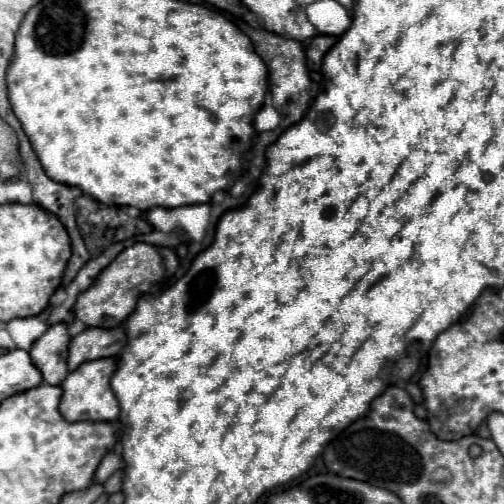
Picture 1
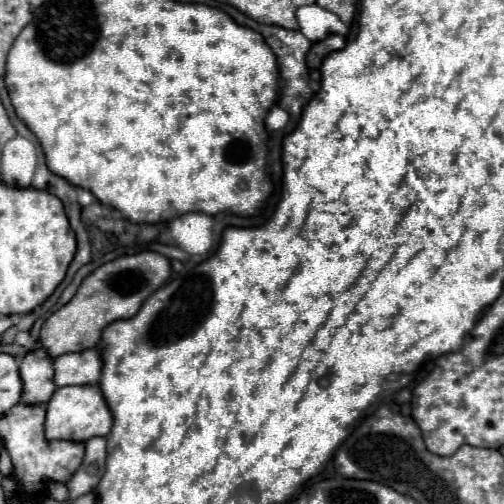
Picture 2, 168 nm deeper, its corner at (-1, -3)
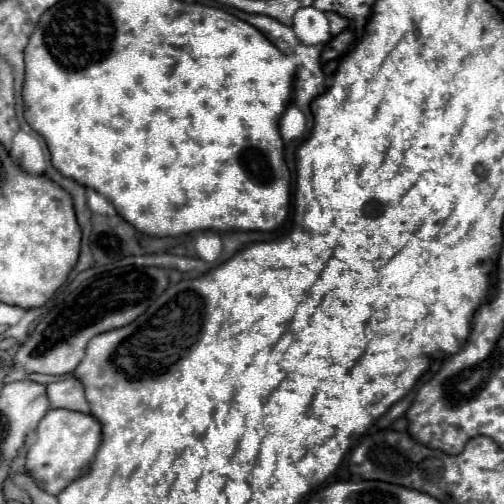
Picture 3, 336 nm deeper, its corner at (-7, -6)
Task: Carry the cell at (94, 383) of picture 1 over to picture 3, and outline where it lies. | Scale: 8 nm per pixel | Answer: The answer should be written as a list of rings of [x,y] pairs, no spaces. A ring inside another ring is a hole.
[[[52,408],[38,424],[36,442],[30,446],[26,456],[26,470],[44,492],[56,496],[60,490],[64,490],[64,486],[68,486],[68,482],[78,478],[82,466],[94,460],[100,442],[102,426],[96,416],[66,408]]]

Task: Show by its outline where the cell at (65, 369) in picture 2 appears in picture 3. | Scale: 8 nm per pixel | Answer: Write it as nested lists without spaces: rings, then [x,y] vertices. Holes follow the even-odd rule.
[[[76,376],[50,382],[46,386],[46,392],[48,392],[52,408],[70,408],[70,410],[80,410],[80,412],[90,412],[84,384]]]

